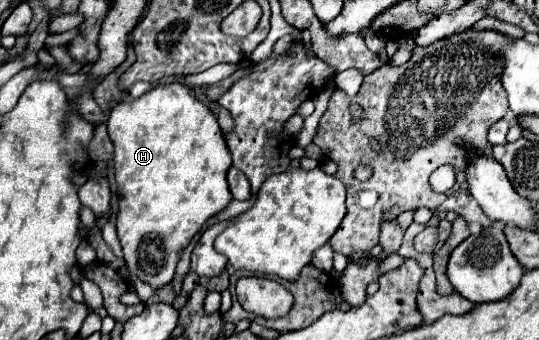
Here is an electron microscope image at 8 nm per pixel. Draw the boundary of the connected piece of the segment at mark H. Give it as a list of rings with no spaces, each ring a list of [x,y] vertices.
[[[169,84],[145,92],[131,102],[119,102],[109,114],[109,136],[114,144],[114,170],[119,192],[117,236],[123,248],[125,264],[131,274],[151,288],[171,284],[181,250],[191,242],[207,218],[223,210],[233,198],[227,188],[227,170],[231,166],[229,150],[215,114],[195,98],[183,84]]]

